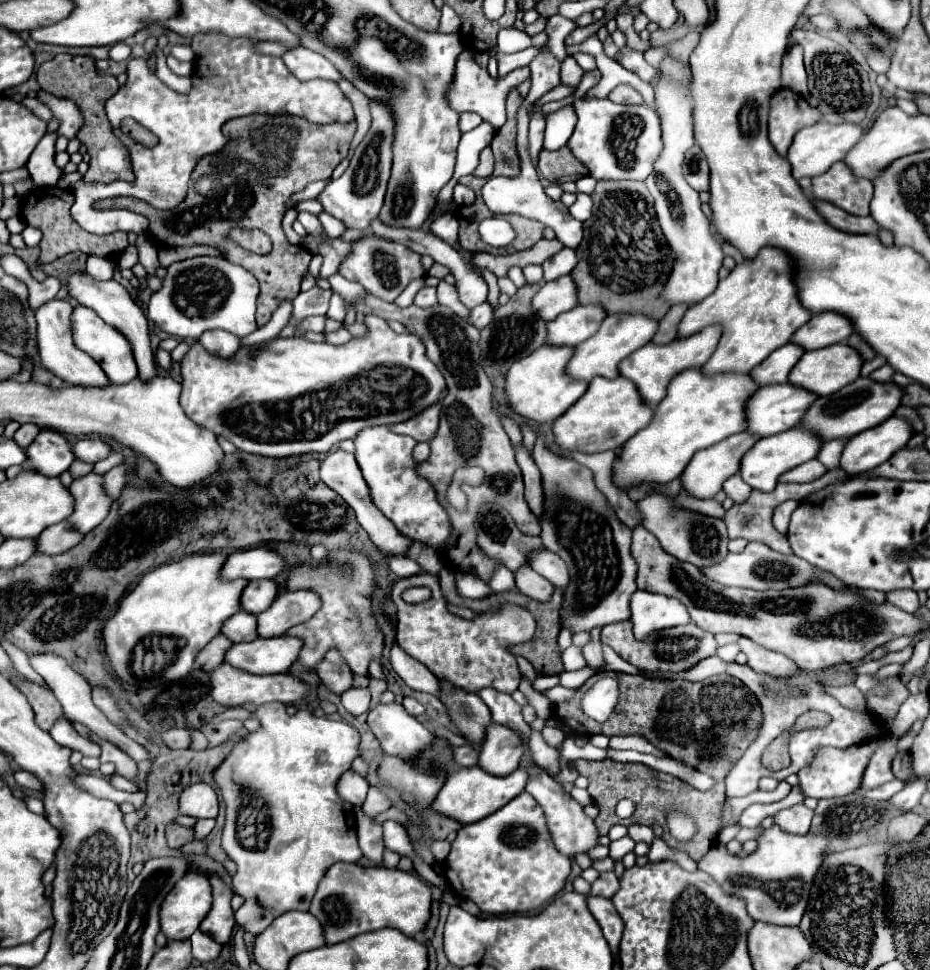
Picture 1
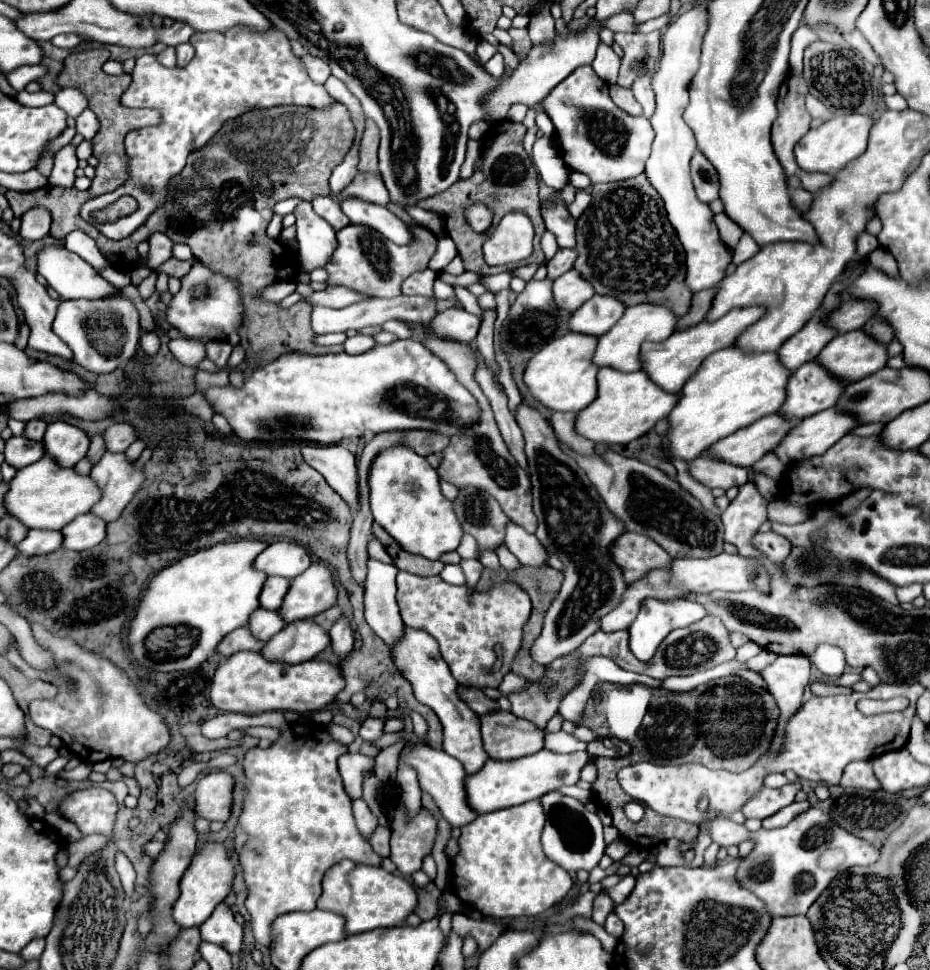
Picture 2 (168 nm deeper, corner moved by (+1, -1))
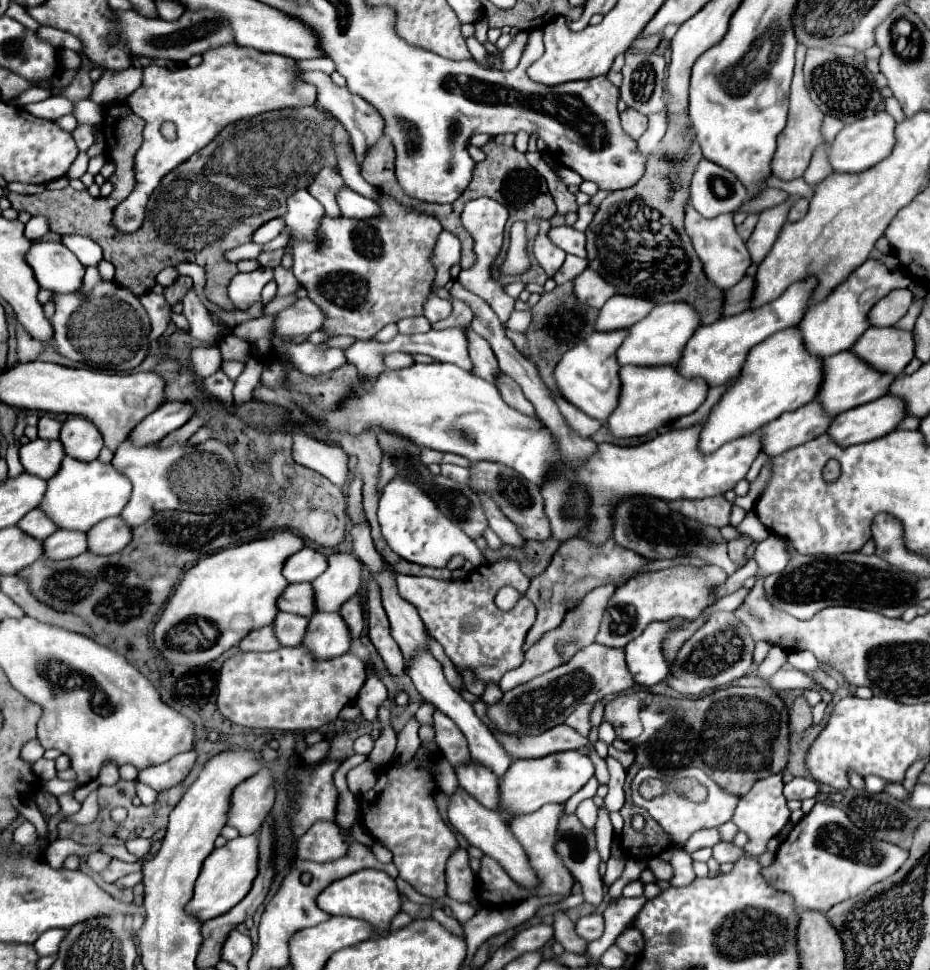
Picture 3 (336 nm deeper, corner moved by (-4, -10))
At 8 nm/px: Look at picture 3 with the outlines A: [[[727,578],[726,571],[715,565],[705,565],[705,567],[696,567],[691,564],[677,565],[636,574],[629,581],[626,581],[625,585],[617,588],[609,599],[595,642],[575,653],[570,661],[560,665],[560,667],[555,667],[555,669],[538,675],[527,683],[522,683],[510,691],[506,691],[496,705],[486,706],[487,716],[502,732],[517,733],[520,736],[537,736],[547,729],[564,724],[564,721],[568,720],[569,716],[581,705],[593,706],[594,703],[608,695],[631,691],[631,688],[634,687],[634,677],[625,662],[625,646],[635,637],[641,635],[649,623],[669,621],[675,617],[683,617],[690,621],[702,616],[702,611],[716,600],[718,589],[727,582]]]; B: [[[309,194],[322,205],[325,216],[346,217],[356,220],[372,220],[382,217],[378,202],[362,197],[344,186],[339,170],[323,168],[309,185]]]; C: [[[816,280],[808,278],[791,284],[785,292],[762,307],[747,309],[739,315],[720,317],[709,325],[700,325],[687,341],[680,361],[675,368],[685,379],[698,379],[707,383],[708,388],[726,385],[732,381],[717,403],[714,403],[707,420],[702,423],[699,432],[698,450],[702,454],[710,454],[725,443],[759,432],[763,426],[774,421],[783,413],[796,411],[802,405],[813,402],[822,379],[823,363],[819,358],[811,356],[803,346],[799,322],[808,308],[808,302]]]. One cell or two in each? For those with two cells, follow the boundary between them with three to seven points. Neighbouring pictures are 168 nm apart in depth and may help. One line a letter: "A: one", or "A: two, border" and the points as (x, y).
A: two, border (595, 642), (610, 647), (623, 648)
B: two, border (344, 186), (335, 195), (337, 207), (342, 215)
C: two, border (797, 326), (778, 330), (764, 341), (755, 344), (748, 351), (733, 380)

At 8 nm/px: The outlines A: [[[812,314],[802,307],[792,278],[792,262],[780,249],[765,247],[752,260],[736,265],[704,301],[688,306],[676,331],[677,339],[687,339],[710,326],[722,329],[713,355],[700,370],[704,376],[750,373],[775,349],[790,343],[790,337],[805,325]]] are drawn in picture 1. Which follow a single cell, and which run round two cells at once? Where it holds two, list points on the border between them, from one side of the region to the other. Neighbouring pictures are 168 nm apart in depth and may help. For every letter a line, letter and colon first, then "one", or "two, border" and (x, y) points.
A: one

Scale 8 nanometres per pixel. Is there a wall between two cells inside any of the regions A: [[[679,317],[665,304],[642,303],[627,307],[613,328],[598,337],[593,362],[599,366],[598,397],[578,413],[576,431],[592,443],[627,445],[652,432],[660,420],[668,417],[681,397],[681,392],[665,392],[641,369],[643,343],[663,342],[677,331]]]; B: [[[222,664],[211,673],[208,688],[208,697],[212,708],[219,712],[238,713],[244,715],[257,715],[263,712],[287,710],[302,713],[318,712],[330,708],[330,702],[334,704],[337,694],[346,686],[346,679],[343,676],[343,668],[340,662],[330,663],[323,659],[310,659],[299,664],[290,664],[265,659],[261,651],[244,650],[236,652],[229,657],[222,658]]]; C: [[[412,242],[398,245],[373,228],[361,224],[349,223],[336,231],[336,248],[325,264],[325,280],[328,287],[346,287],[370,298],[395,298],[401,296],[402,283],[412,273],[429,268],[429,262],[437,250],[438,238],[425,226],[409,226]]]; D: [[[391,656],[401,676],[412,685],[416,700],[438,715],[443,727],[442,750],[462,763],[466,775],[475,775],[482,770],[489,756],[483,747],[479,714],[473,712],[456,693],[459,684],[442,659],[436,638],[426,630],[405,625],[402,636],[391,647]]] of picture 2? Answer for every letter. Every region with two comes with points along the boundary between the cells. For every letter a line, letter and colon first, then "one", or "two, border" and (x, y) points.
A: two, border (599, 368), (607, 365), (621, 371), (641, 369)
B: one
C: one
D: one

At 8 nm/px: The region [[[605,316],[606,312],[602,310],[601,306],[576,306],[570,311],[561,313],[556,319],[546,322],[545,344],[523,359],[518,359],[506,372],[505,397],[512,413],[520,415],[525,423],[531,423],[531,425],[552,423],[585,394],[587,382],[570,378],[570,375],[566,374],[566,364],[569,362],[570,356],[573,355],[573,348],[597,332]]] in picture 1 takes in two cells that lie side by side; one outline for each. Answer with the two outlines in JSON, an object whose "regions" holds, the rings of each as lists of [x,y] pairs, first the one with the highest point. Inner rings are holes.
{"regions":[[[[576,306],[546,322],[545,344],[575,348],[597,332],[606,312],[601,306]]],[[[543,344],[530,355],[513,363],[504,381],[505,397],[512,413],[520,415],[525,423],[531,425],[552,423],[581,398],[587,389],[587,382],[572,379],[566,374],[566,364],[572,355],[573,348]]]]}

